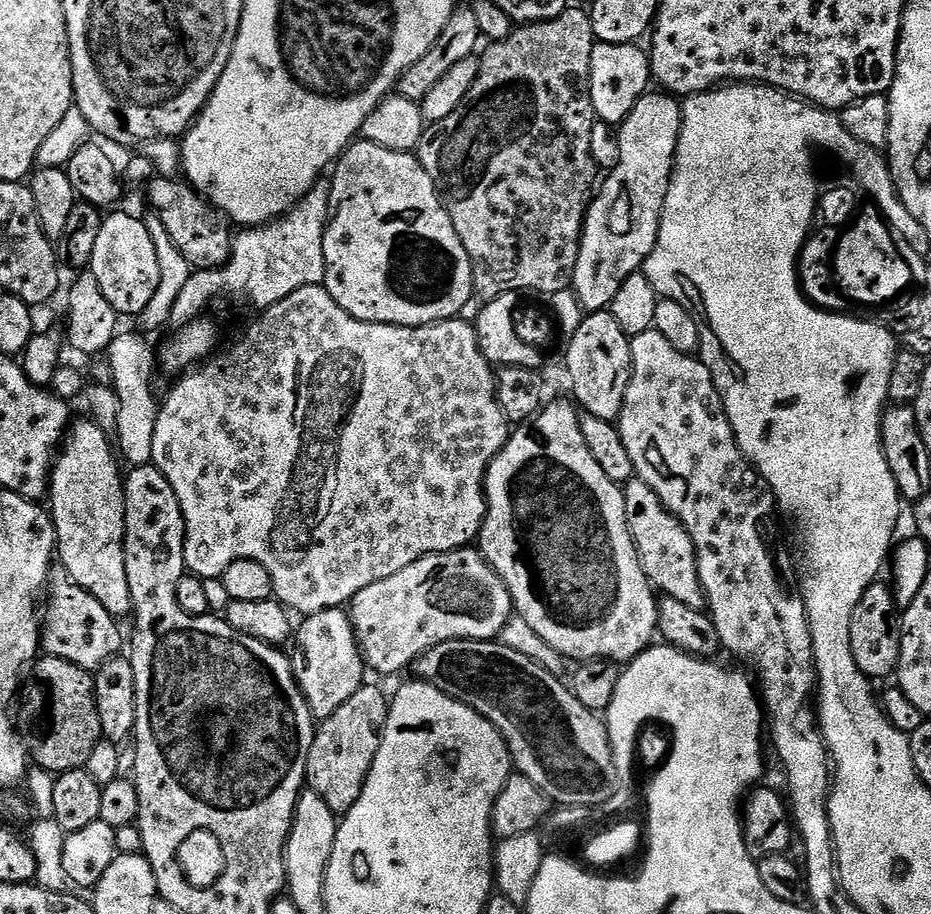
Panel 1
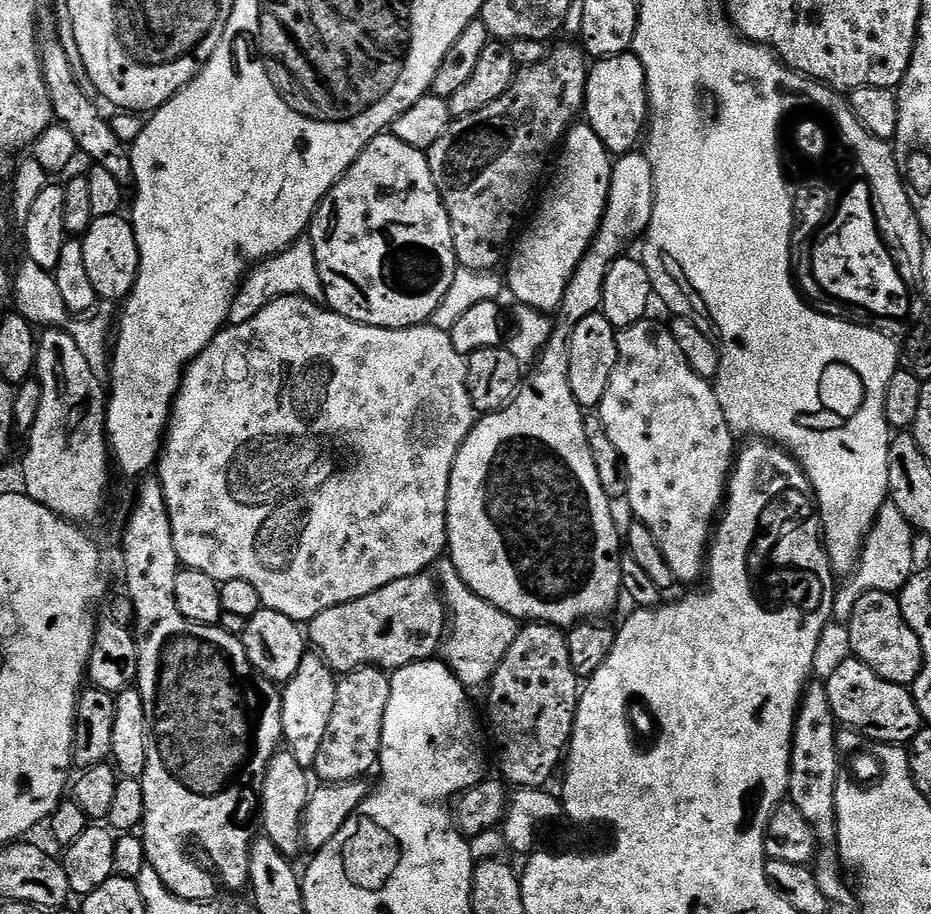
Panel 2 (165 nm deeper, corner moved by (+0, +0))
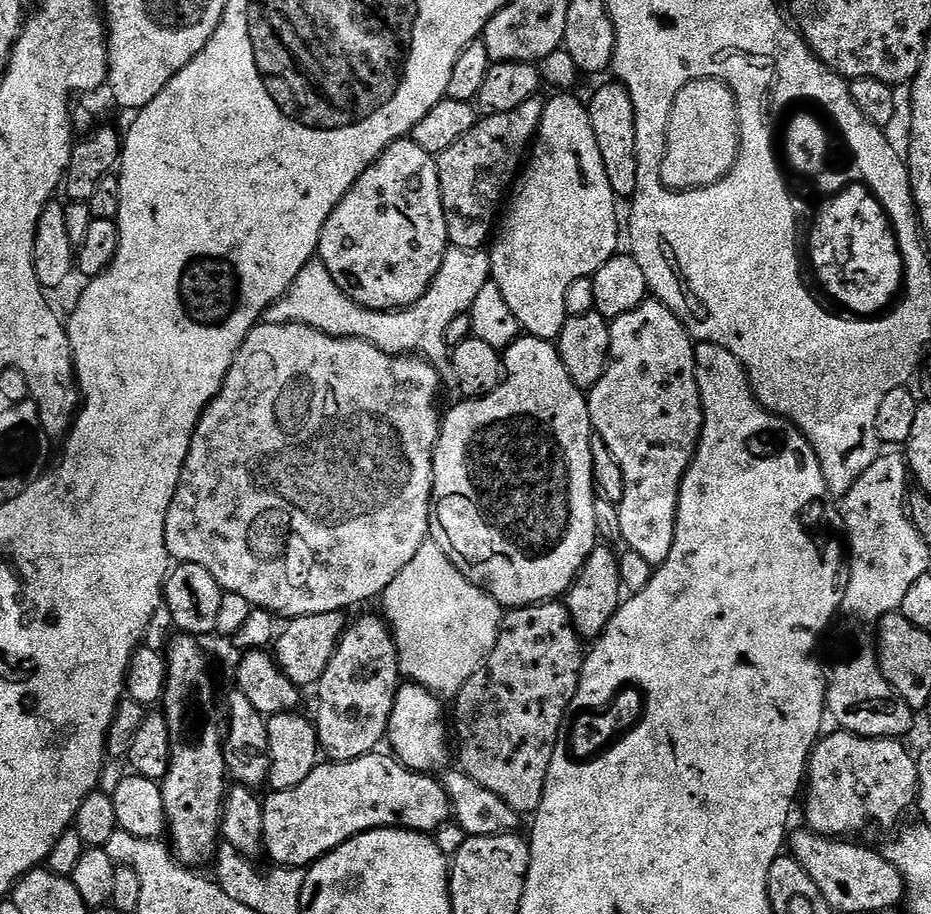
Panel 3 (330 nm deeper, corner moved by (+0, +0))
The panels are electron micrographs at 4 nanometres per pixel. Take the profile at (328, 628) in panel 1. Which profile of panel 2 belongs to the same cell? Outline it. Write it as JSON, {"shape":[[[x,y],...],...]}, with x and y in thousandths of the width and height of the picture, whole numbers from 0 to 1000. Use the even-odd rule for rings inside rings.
{"shape":[[[328,716],[320,737],[304,749],[303,799],[304,813],[311,825],[316,825],[320,838],[329,842],[338,837],[342,829],[342,816],[346,816],[346,806],[350,804],[350,794],[354,794],[354,781],[359,781],[361,767],[361,746],[363,740],[356,729],[343,716]]]}

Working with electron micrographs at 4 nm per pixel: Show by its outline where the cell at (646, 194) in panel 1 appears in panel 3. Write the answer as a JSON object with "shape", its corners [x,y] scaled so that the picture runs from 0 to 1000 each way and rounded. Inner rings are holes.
{"shape":[[[566,365],[560,367],[559,371],[553,372],[547,381],[540,382],[539,393],[541,396],[541,414],[537,418],[536,425],[533,425],[526,431],[521,433],[512,433],[510,435],[498,435],[490,442],[485,447],[478,450],[475,455],[473,465],[473,478],[470,479],[470,488],[466,492],[466,532],[464,533],[464,575],[462,579],[463,590],[475,603],[481,607],[483,615],[488,615],[488,619],[501,631],[505,637],[509,637],[522,650],[526,650],[542,666],[564,665],[570,661],[583,661],[585,656],[600,658],[603,653],[609,649],[610,642],[619,635],[619,629],[625,624],[625,619],[629,615],[629,611],[634,611],[634,606],[639,602],[642,588],[640,585],[640,568],[638,567],[638,554],[642,546],[642,535],[636,523],[636,463],[634,462],[634,449],[632,447],[632,434],[612,414],[612,409],[608,405],[608,400],[602,391],[602,382],[594,373],[583,372],[577,368]]]}

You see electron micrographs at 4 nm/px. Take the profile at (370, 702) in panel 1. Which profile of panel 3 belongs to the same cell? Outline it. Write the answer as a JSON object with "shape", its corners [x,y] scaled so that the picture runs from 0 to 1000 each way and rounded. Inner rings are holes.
{"shape":[[[407,673],[391,674],[388,678],[382,678],[371,686],[368,694],[365,695],[363,707],[359,711],[359,716],[354,720],[354,724],[350,729],[350,737],[346,737],[342,756],[344,756],[344,767],[339,770],[339,783],[337,782],[337,791],[339,793],[339,806],[344,809],[344,822],[356,835],[363,834],[380,834],[380,829],[389,829],[393,825],[405,822],[414,813],[417,804],[417,791],[419,790],[419,781],[423,777],[423,768],[425,767],[425,756],[430,754],[432,741],[430,737],[430,725],[427,724],[427,711],[425,710],[425,699],[421,696],[421,688]]]}

